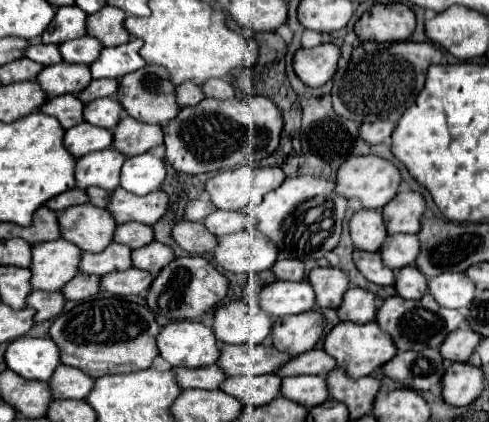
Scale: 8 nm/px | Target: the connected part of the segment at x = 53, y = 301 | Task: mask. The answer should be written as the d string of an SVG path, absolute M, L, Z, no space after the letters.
M33 291L29 295L29 305L33 309L37 309L37 315L35 315L35 321L47 321L47 319L53 319L57 317L63 307L65 307L65 295L61 291Z

